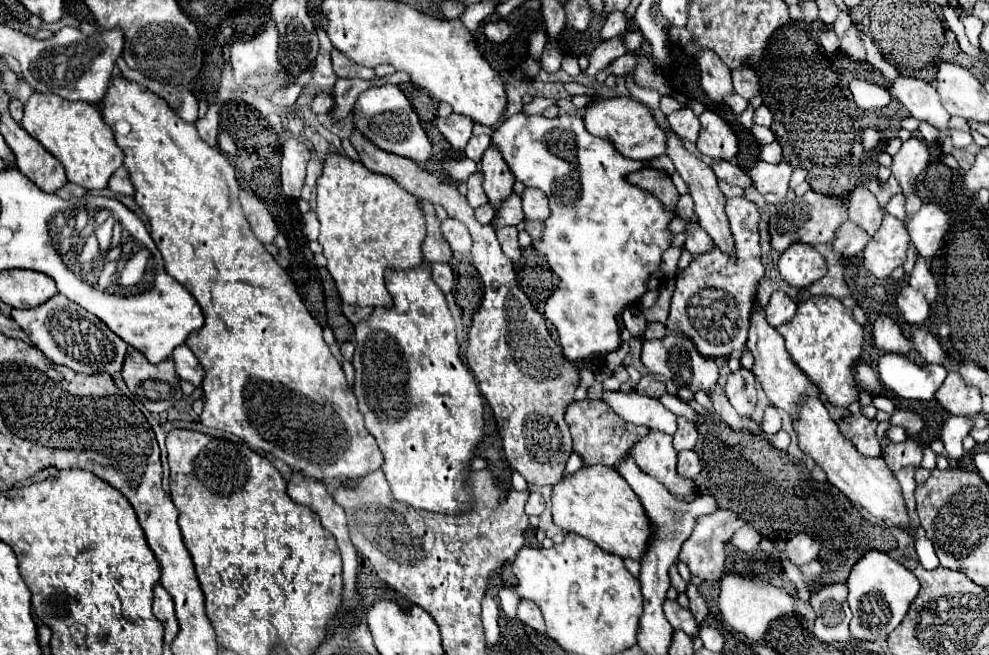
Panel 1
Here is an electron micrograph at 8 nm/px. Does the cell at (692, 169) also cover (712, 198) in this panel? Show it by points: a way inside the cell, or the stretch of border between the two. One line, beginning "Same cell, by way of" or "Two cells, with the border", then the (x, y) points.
Same cell, by way of (707, 190)

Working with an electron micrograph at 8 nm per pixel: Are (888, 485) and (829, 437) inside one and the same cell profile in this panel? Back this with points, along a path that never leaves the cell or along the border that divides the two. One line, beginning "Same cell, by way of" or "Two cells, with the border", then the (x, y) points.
Same cell, by way of (857, 476), (840, 462)

